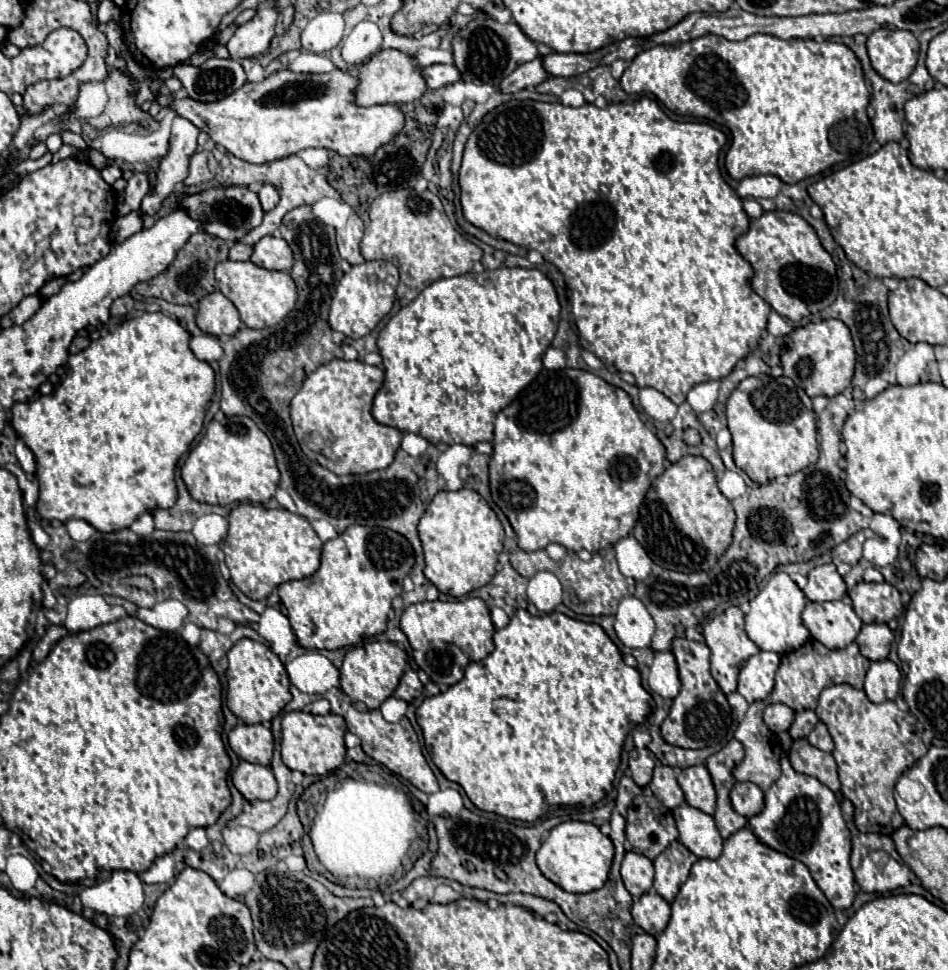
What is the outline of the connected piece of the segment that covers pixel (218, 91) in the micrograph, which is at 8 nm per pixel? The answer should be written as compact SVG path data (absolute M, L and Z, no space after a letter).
M210 58L200 68L180 64L174 68L174 76L180 78L188 96L200 102L220 100L242 88L246 82L242 66L230 58Z

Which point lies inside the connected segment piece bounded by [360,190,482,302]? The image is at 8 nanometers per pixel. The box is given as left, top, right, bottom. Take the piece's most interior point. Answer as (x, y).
(410, 230)

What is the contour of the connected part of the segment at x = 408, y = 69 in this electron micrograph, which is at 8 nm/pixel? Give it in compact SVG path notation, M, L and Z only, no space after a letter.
M382 50L374 54L366 64L356 68L358 86L354 88L354 102L358 106L374 106L374 104L406 104L420 98L426 90L426 82L422 78L420 66L398 50Z

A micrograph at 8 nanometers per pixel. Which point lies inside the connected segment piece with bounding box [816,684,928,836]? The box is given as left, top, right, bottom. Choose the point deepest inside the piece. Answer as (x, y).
(873, 743)

